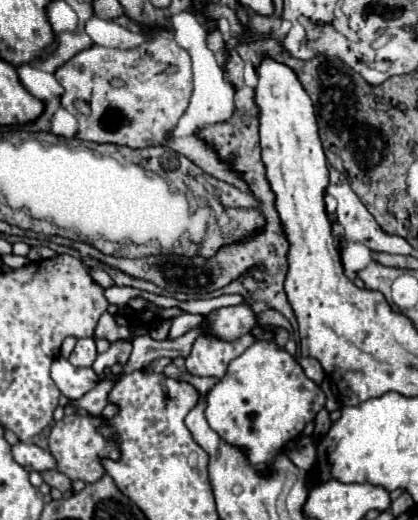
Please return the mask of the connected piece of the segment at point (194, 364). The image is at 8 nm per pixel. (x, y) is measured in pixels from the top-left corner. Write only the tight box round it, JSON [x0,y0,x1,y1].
[186,334,256,378]

